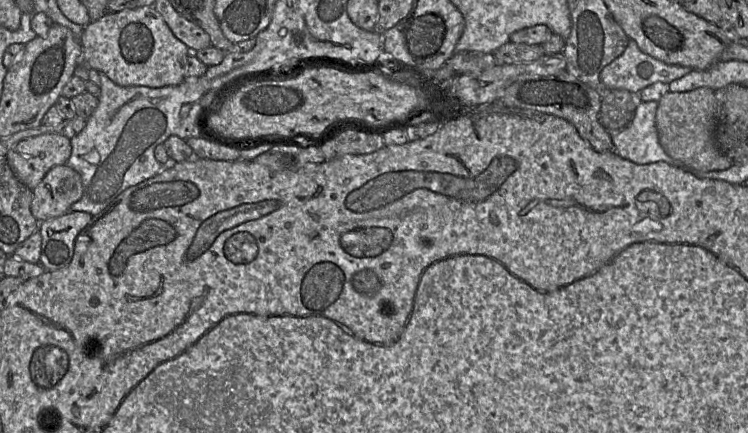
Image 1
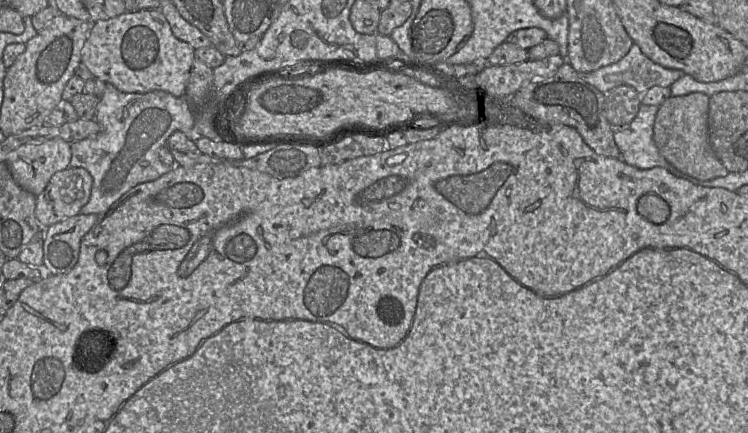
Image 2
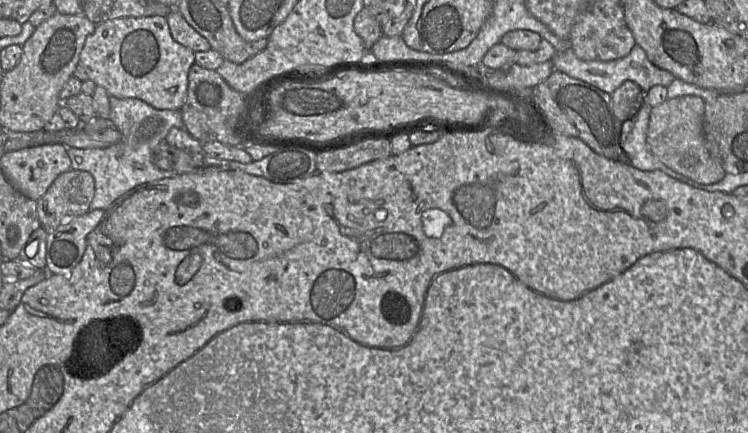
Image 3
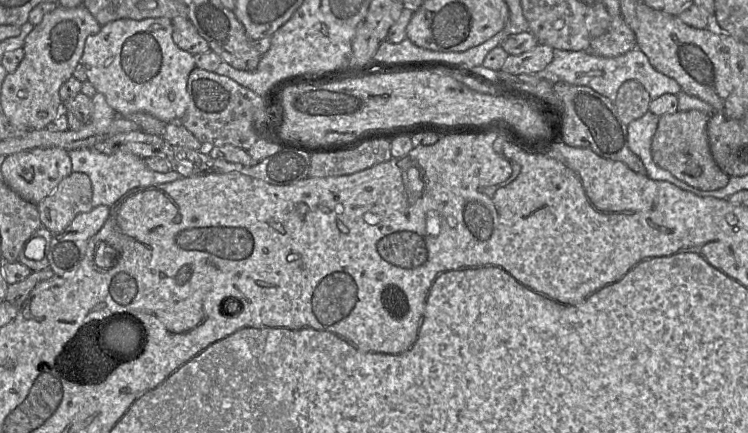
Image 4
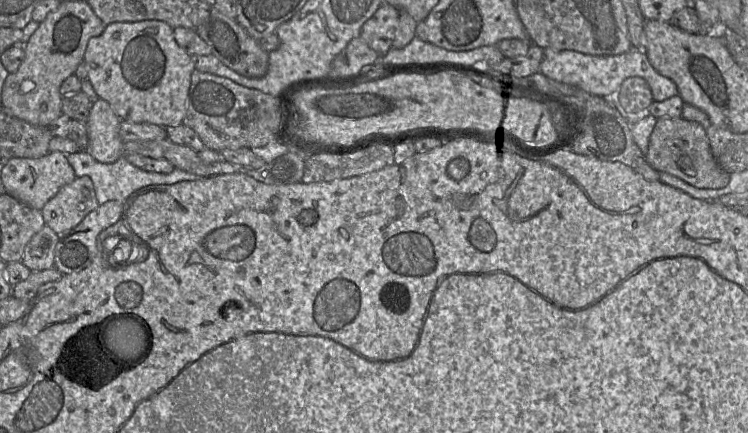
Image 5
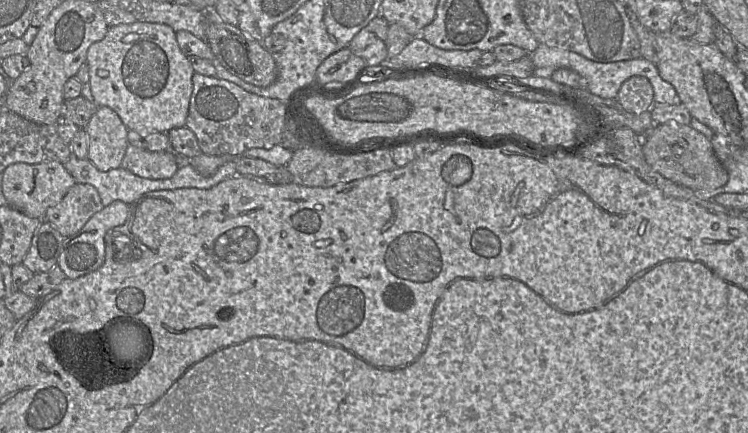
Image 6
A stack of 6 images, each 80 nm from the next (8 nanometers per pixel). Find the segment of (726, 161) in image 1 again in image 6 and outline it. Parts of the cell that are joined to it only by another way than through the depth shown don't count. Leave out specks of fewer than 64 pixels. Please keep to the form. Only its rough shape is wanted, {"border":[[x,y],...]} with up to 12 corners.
{"border":[[674,120],[643,141],[653,170],[692,190],[729,180],[711,141]]}

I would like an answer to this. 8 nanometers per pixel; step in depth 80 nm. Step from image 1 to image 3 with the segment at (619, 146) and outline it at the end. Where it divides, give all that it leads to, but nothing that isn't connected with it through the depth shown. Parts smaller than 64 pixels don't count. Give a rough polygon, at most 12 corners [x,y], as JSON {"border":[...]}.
{"border":[[652,106],[622,124],[620,144],[630,164],[661,170],[680,182],[700,183],[667,167],[649,149]]}

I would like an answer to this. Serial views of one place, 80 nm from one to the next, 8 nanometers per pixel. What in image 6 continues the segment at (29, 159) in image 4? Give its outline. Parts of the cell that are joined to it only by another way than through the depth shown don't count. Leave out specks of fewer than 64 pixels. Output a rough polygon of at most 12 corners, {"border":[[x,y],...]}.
{"border":[[14,163],[7,203],[45,220],[76,183],[64,164]]}

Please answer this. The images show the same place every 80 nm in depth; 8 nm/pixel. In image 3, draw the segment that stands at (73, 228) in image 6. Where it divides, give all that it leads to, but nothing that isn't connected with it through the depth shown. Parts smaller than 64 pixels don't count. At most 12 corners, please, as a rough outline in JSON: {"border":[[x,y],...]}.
{"border":[[90,173],[60,174],[37,200],[41,227],[54,230],[90,211]]}

